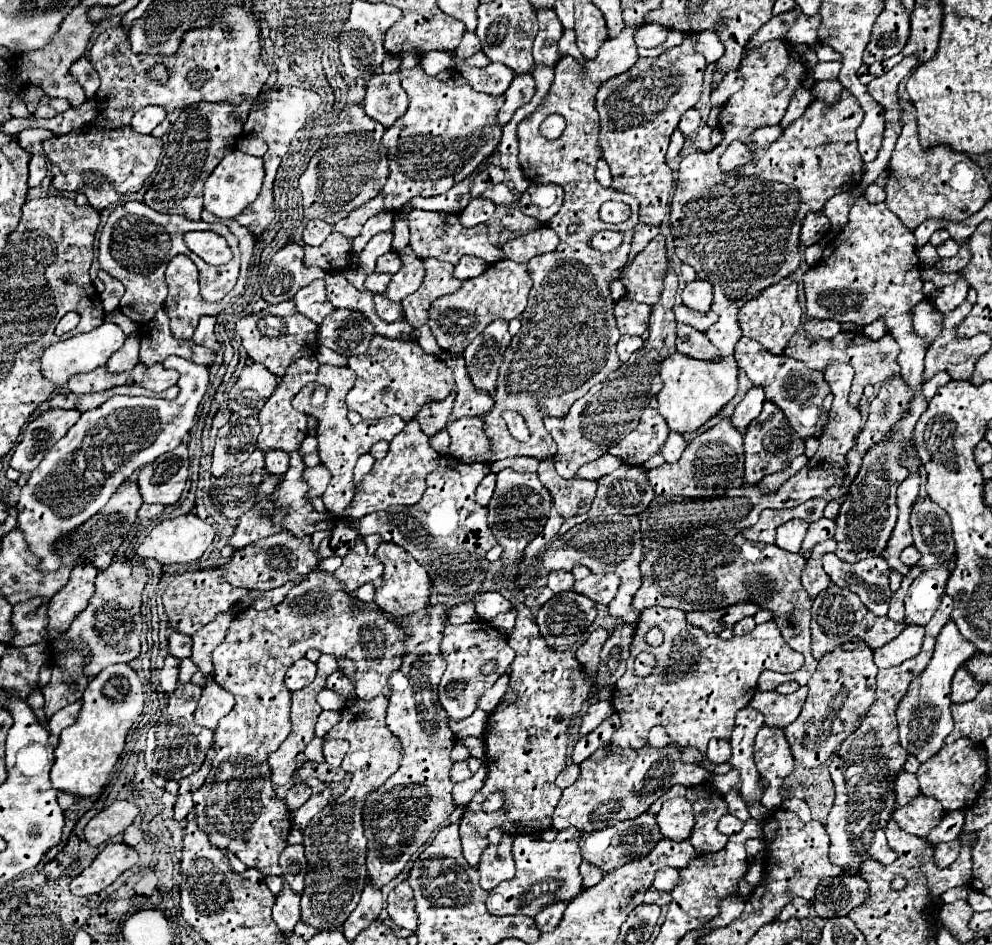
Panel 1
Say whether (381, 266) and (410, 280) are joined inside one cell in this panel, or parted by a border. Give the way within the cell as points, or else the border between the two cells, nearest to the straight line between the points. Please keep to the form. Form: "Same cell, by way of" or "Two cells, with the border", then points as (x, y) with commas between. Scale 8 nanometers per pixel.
Two cells, with the border (392, 274), (398, 273), (398, 271), (400, 271), (400, 269), (402, 268), (403, 263), (400, 254)

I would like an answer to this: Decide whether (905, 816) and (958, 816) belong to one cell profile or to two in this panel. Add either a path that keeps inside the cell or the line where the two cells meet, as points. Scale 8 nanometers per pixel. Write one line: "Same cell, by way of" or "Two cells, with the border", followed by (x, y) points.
Two cells, with the border (928, 840), (930, 831), (934, 829), (934, 827), (936, 827), (938, 823), (940, 823), (940, 821), (943, 819), (943, 816), (945, 815), (945, 812)

